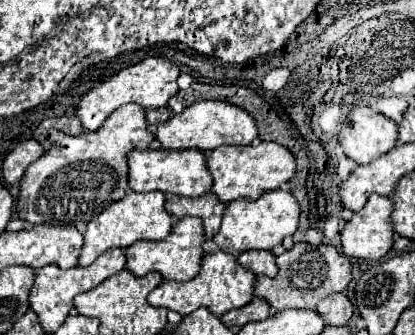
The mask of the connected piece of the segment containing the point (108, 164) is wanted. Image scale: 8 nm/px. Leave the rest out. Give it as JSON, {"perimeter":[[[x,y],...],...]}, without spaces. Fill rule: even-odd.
{"perimeter":[[[137,104],[117,108],[95,132],[79,136],[55,132],[53,148],[33,162],[21,178],[21,192],[17,198],[19,218],[31,224],[75,226],[83,232],[89,220],[127,196],[127,152],[147,150],[153,138],[155,134],[147,126],[145,110]]]}

